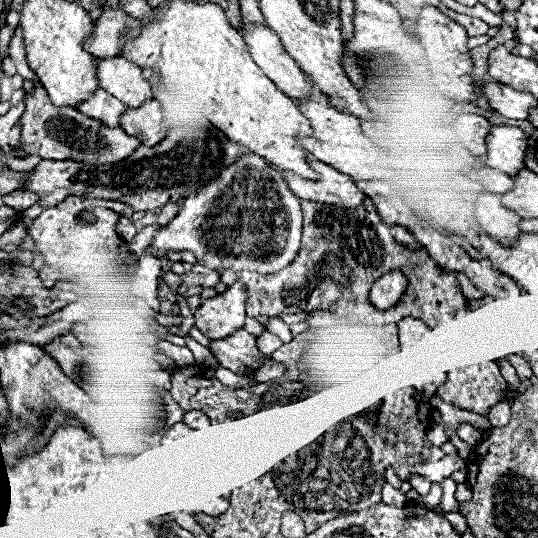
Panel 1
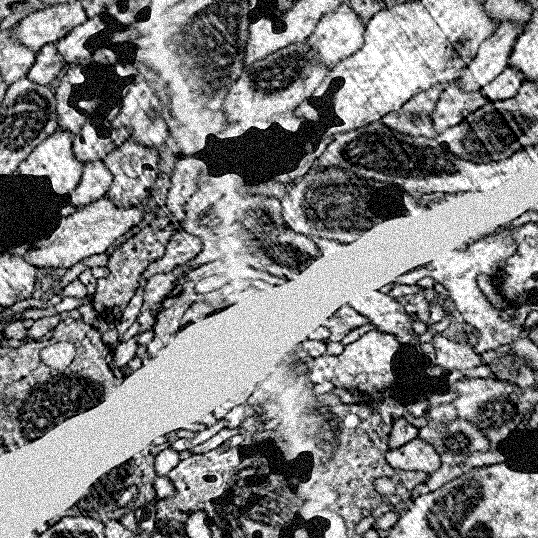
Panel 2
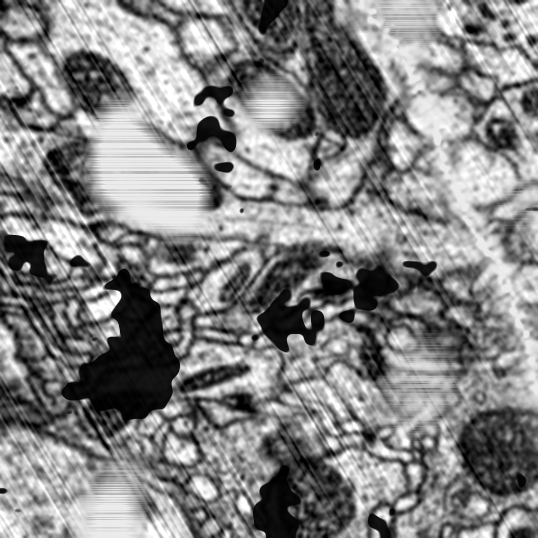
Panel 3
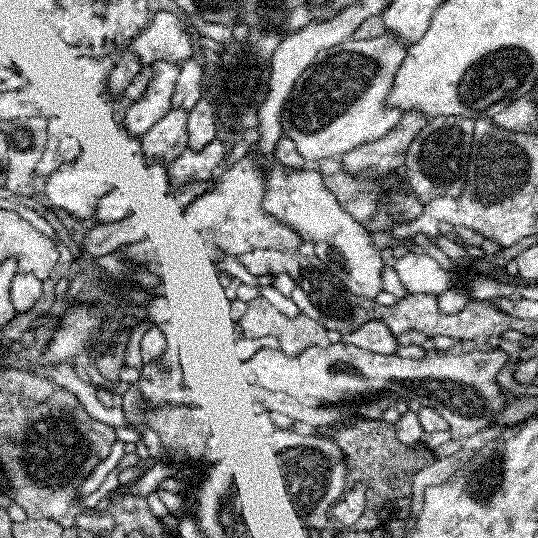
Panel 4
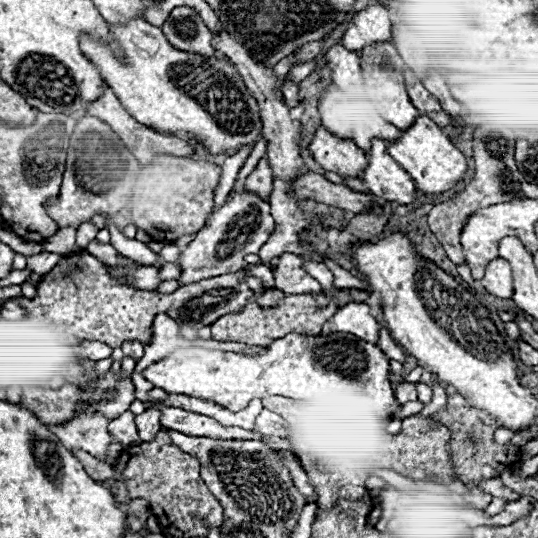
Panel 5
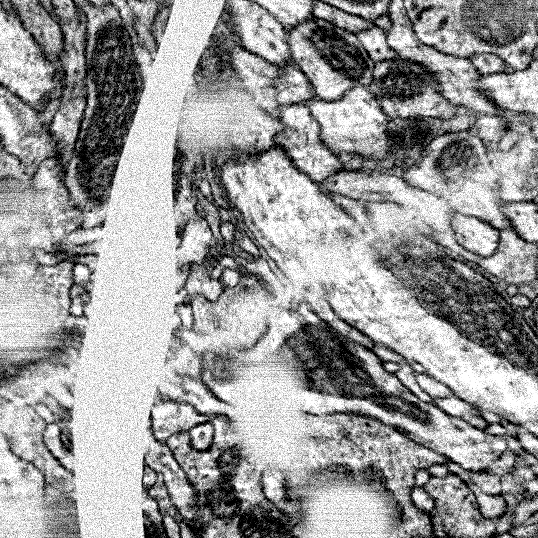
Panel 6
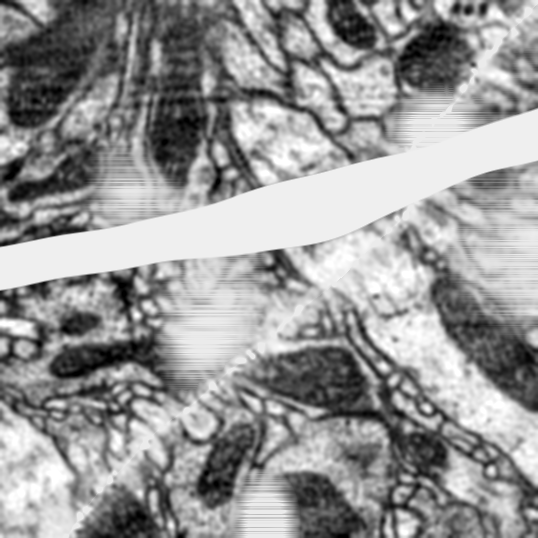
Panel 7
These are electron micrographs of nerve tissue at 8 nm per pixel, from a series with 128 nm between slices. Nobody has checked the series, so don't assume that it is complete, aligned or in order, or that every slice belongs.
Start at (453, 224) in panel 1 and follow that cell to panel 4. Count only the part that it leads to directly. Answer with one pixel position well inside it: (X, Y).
(191, 167)

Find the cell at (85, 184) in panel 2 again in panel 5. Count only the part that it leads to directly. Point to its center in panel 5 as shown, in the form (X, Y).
(384, 178)

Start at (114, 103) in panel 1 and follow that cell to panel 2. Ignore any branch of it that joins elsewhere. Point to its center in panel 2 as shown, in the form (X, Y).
(505, 87)

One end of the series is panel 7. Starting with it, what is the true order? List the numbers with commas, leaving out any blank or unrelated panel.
7, 6, 5, 4, 3, 2, 1

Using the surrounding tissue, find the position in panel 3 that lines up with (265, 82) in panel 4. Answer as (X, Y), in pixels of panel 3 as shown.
(326, 88)

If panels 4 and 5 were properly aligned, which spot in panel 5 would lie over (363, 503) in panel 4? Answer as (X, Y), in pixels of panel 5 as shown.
(195, 514)

